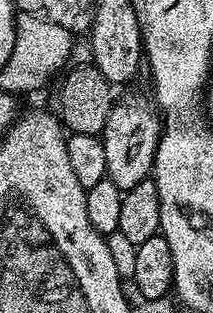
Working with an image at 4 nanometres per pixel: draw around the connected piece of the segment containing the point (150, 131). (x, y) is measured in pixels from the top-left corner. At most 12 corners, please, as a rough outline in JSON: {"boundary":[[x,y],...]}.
{"boundary":[[148,96],[118,100],[99,134],[107,177],[152,174],[163,117]]}

